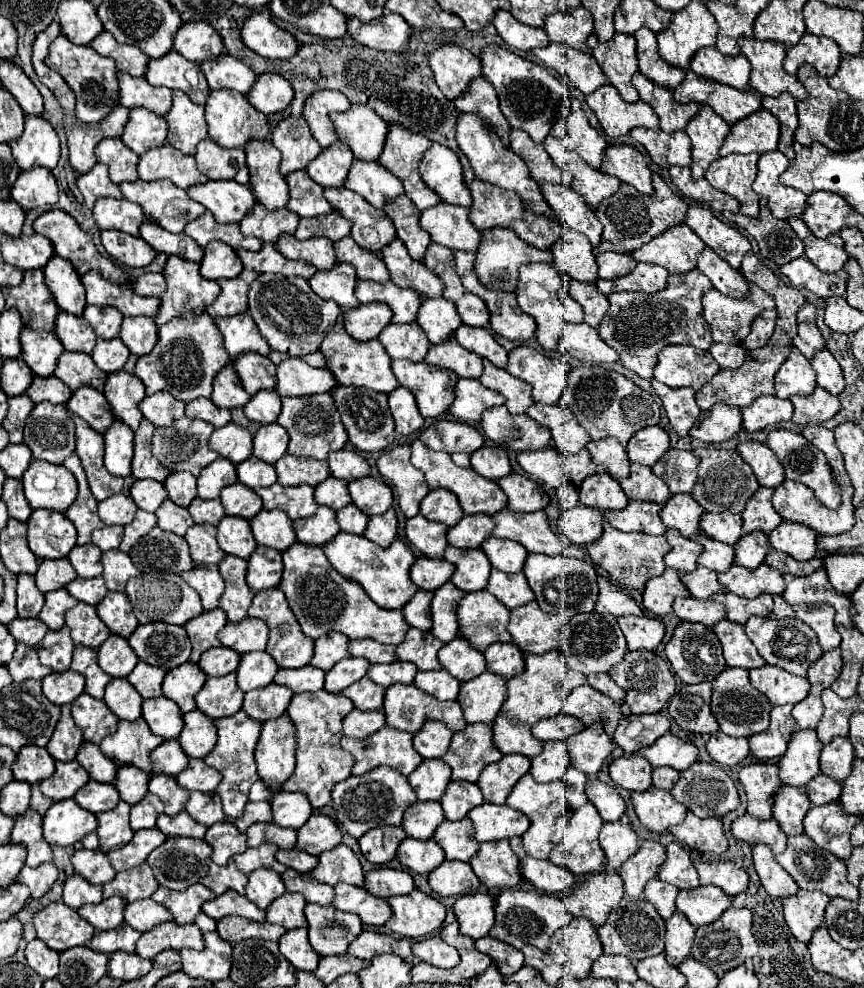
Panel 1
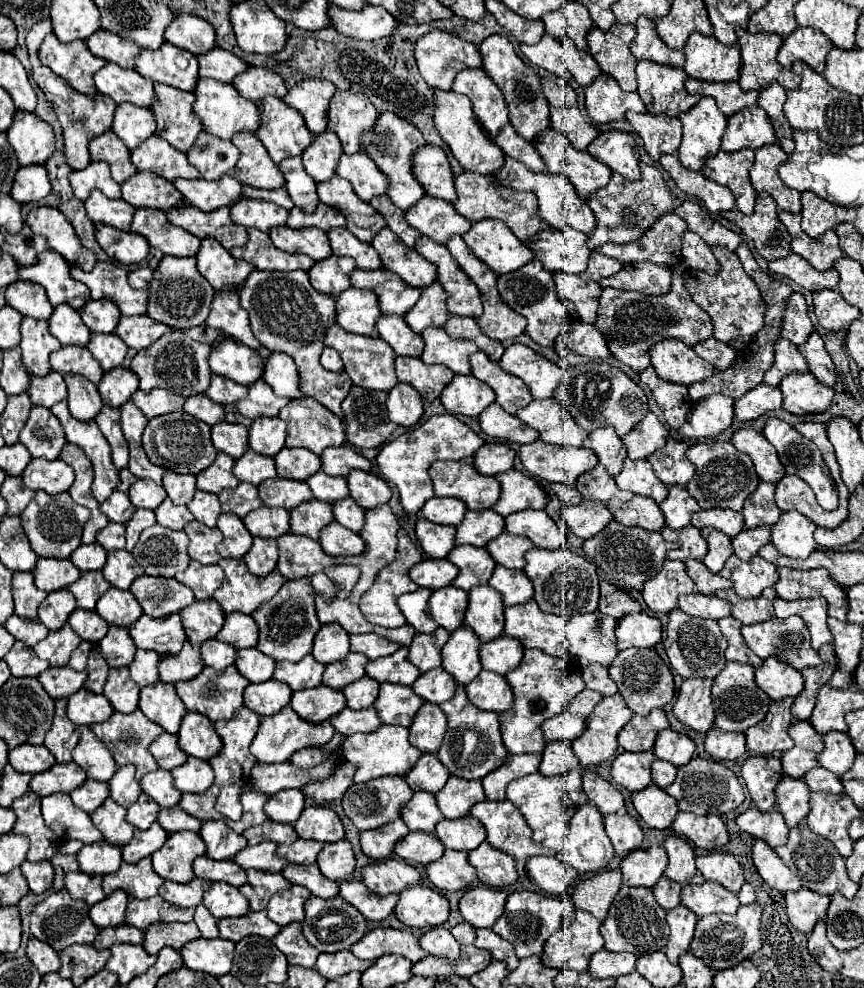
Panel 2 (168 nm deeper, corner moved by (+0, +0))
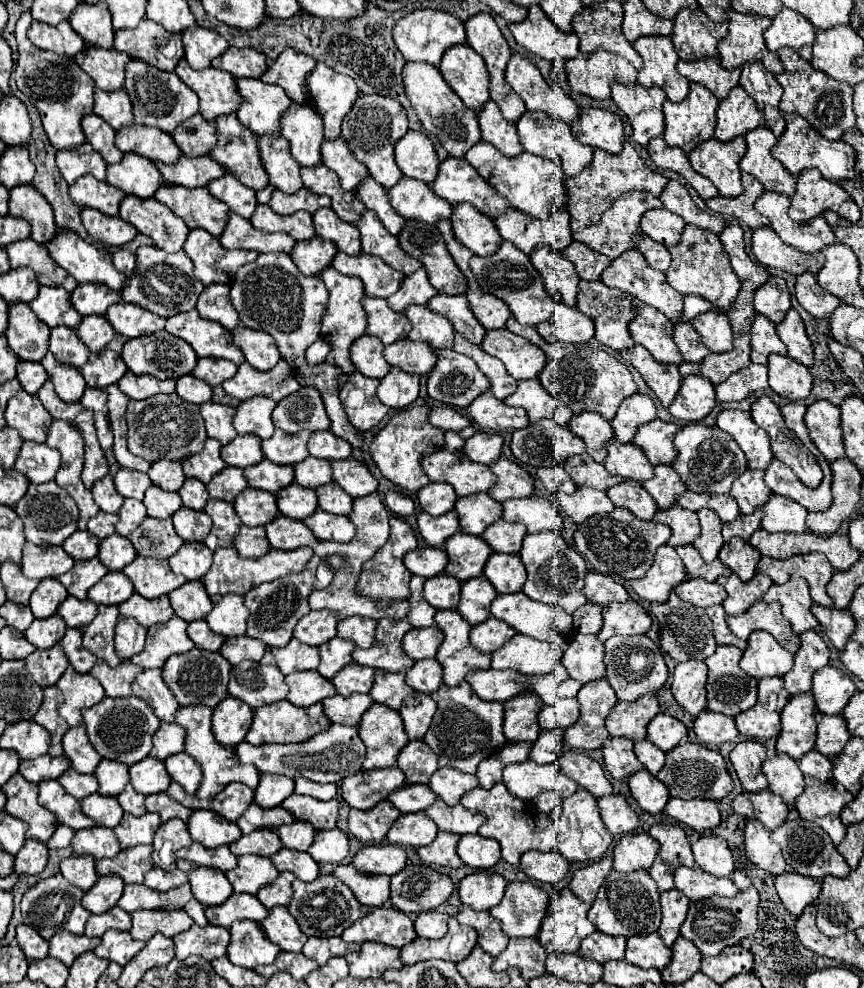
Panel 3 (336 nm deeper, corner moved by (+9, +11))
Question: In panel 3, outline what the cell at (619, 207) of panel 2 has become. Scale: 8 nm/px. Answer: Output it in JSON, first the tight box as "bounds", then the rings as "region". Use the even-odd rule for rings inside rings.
{"bounds":[564,141,668,231],"region":[[[624,141],[624,149],[618,155],[610,155],[606,151],[594,151],[592,163],[582,173],[568,177],[564,183],[566,197],[568,197],[566,209],[570,213],[570,229],[578,231],[578,229],[584,229],[586,225],[598,223],[600,215],[612,205],[612,201],[626,191],[648,191],[652,195],[660,195],[666,183],[668,183],[668,177],[648,169],[628,141]]]}

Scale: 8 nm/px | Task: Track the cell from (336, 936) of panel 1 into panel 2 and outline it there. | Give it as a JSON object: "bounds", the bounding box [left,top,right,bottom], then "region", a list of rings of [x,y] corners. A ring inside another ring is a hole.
{"bounds":[303,896,367,952],"region":[[[311,896],[305,902],[305,920],[303,920],[303,936],[307,938],[307,942],[311,946],[315,946],[321,952],[341,952],[351,948],[351,944],[355,944],[367,930],[367,922],[365,918],[345,900],[341,900],[339,896],[331,898],[331,900],[323,900],[323,898],[315,898]]]}

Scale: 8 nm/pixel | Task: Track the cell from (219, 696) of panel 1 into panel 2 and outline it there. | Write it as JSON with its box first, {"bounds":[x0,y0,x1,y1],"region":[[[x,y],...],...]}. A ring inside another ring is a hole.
{"bounds":[175,666,249,722],"region":[[[235,666],[221,672],[205,674],[205,670],[187,684],[175,684],[179,698],[191,712],[205,714],[211,722],[229,720],[243,704],[243,688],[249,680]]]}

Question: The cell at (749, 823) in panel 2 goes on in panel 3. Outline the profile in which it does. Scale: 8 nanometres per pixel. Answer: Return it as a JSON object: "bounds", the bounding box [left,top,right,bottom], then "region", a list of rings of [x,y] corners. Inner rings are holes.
{"bounds":[732,789,790,831],"region":[[[764,789],[758,793],[740,793],[734,799],[732,809],[746,819],[762,821],[766,829],[774,831],[778,825],[786,821],[790,807],[784,803],[780,795],[772,793],[770,789]]]}

